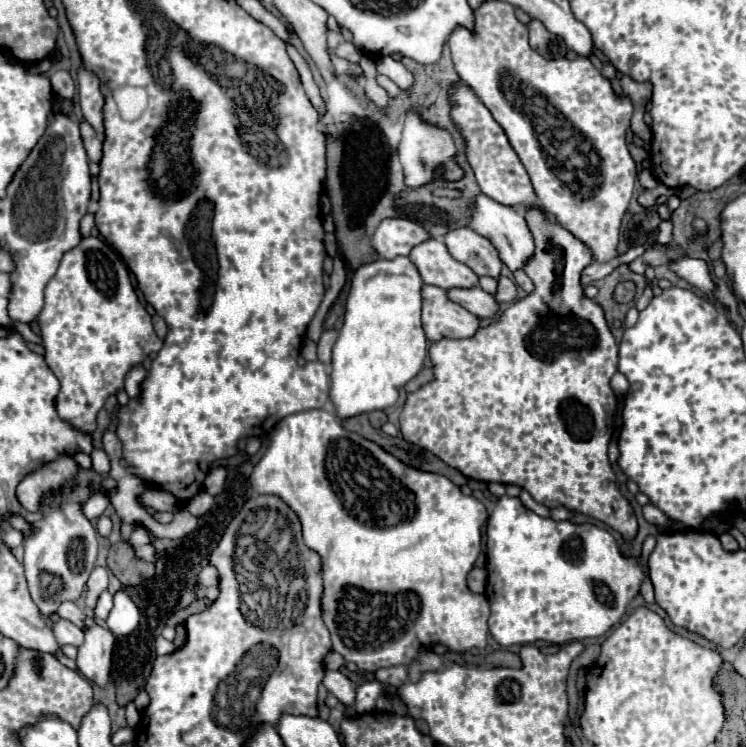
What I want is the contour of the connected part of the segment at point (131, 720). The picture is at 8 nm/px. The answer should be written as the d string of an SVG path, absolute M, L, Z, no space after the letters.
M133 701L129 702L125 707L126 721L129 727L134 728L140 723L141 715Z

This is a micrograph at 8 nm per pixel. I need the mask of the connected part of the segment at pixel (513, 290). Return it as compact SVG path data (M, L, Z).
M500 277L498 279L498 293L496 301L508 301L514 303L518 299L518 285L512 277Z

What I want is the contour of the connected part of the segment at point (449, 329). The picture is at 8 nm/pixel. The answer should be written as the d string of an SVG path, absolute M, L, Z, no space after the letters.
M424 285L422 299L422 327L430 341L440 341L442 337L464 339L472 337L472 333L480 329L480 319L450 301L446 289Z

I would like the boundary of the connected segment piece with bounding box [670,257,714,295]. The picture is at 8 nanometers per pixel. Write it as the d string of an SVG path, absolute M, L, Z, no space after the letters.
M682 257L678 261L670 263L670 269L676 271L682 279L686 279L690 285L698 287L700 291L712 295L714 291L714 283L708 275L708 265L702 259L690 259L690 257Z

